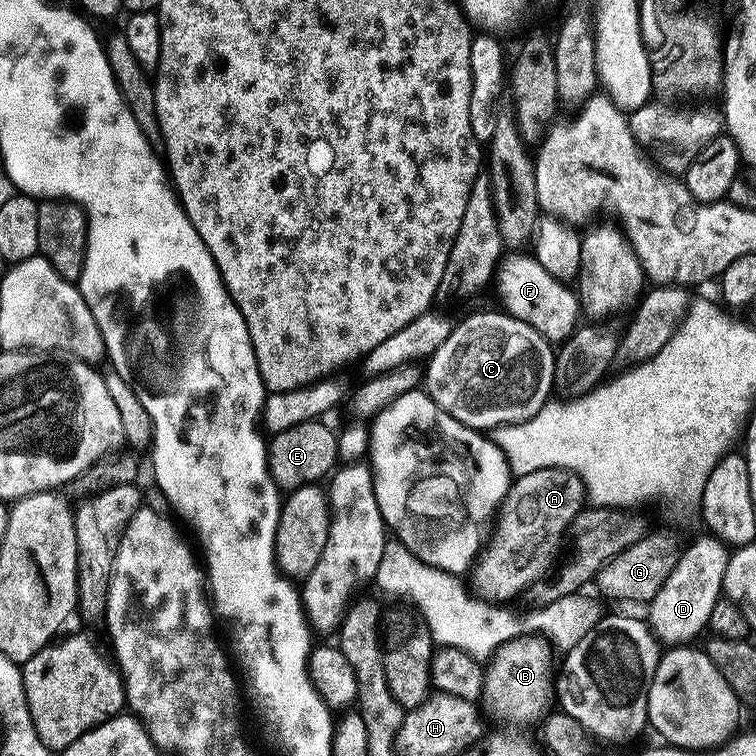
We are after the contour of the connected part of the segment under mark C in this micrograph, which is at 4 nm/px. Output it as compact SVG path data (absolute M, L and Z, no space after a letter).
M503 310L476 312L451 329L449 337L427 361L428 385L426 391L435 404L459 424L477 430L491 430L502 424L521 424L536 416L553 395L556 354L553 345L537 328L509 316Z

